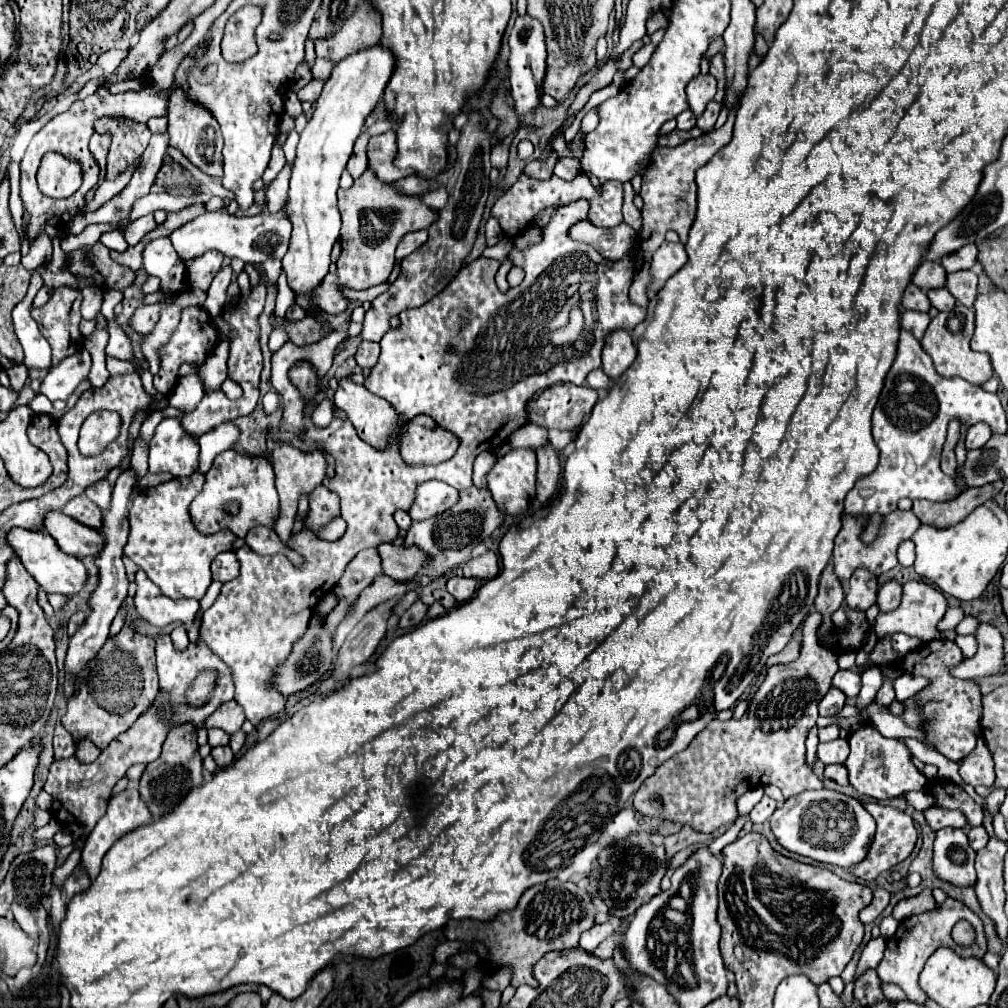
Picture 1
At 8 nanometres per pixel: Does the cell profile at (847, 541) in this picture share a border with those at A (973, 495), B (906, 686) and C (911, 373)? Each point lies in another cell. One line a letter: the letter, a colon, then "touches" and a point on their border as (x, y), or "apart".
A: touches (916, 516)
B: apart
C: touches (855, 514)

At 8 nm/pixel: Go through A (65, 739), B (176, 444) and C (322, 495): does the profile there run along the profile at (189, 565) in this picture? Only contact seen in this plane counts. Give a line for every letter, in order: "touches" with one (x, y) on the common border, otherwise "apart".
A: apart
B: touches (185, 476)
C: apart

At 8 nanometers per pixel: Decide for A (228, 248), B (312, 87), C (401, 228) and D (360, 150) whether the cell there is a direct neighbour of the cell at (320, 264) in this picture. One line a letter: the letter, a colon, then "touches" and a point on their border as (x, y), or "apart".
A: touches (291, 232)
B: touches (321, 91)
C: touches (339, 213)
D: touches (352, 147)

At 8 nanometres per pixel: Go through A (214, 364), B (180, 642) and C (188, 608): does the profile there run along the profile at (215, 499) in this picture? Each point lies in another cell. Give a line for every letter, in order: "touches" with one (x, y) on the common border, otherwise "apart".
A: apart
B: apart
C: apart

